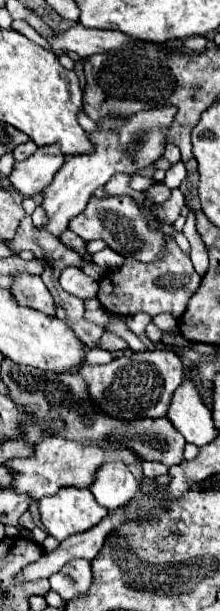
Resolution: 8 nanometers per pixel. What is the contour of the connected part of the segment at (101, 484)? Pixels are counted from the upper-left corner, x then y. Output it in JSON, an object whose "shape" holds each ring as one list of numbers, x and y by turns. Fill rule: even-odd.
{"shape":[[105,462,99,466,89,490,101,506,119,508,135,498,137,480,123,462]]}

